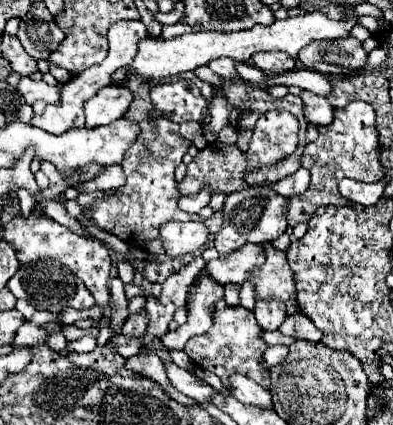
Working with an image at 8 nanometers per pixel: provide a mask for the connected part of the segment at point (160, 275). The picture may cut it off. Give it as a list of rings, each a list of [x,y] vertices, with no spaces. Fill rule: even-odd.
[[[129,76],[118,84],[120,86],[130,86],[130,90],[134,94],[134,102],[124,116],[130,118],[132,122],[140,124],[140,134],[134,140],[134,144],[130,146],[130,150],[126,152],[124,162],[122,162],[122,168],[124,168],[124,174],[126,174],[126,184],[116,188],[112,196],[104,196],[104,198],[96,200],[90,206],[90,218],[102,230],[118,236],[120,240],[128,240],[128,244],[134,244],[142,250],[154,252],[158,258],[152,264],[146,266],[144,276],[150,282],[160,282],[162,284],[162,282],[166,282],[166,278],[170,278],[180,268],[184,268],[190,260],[201,255],[190,253],[182,255],[182,258],[166,258],[166,254],[162,254],[162,240],[158,238],[158,228],[160,228],[162,222],[168,222],[168,220],[200,220],[198,214],[188,214],[188,212],[178,208],[180,194],[178,194],[178,182],[174,180],[174,170],[182,162],[182,156],[188,152],[192,142],[178,134],[178,124],[156,118],[154,110],[150,108],[152,82],[142,80],[137,76]]]

